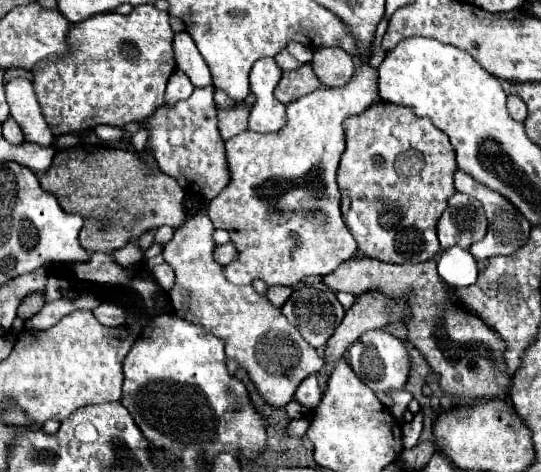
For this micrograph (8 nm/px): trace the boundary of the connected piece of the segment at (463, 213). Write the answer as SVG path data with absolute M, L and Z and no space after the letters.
M456 192L442 218L438 220L438 240L446 250L450 246L470 248L486 234L486 214L482 204L462 192Z

